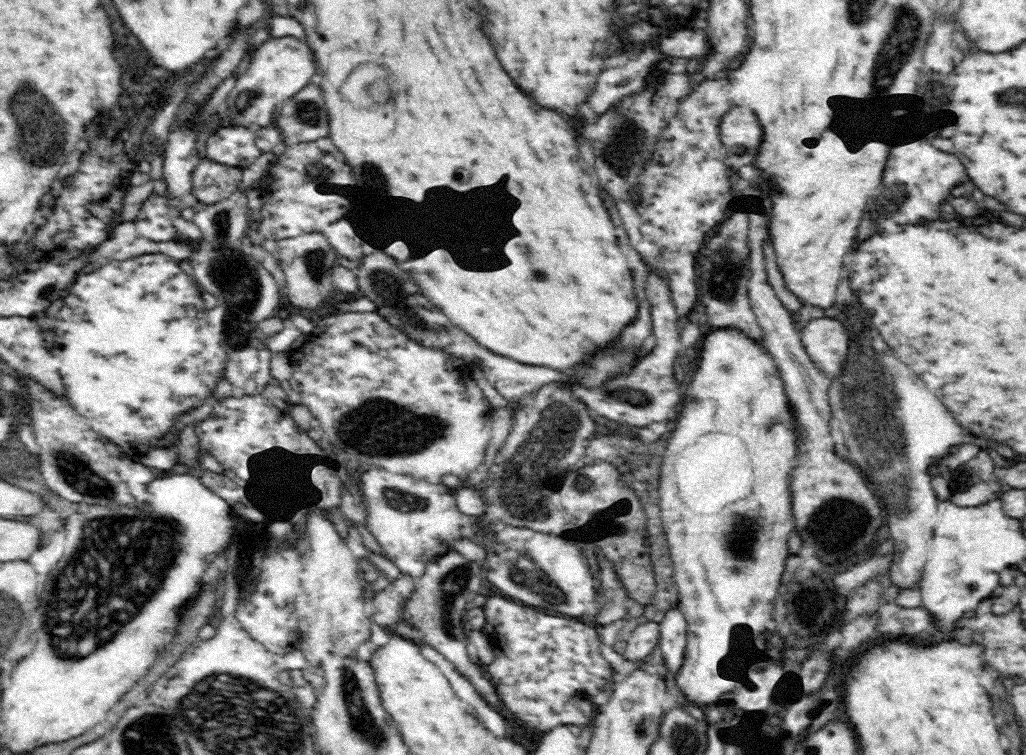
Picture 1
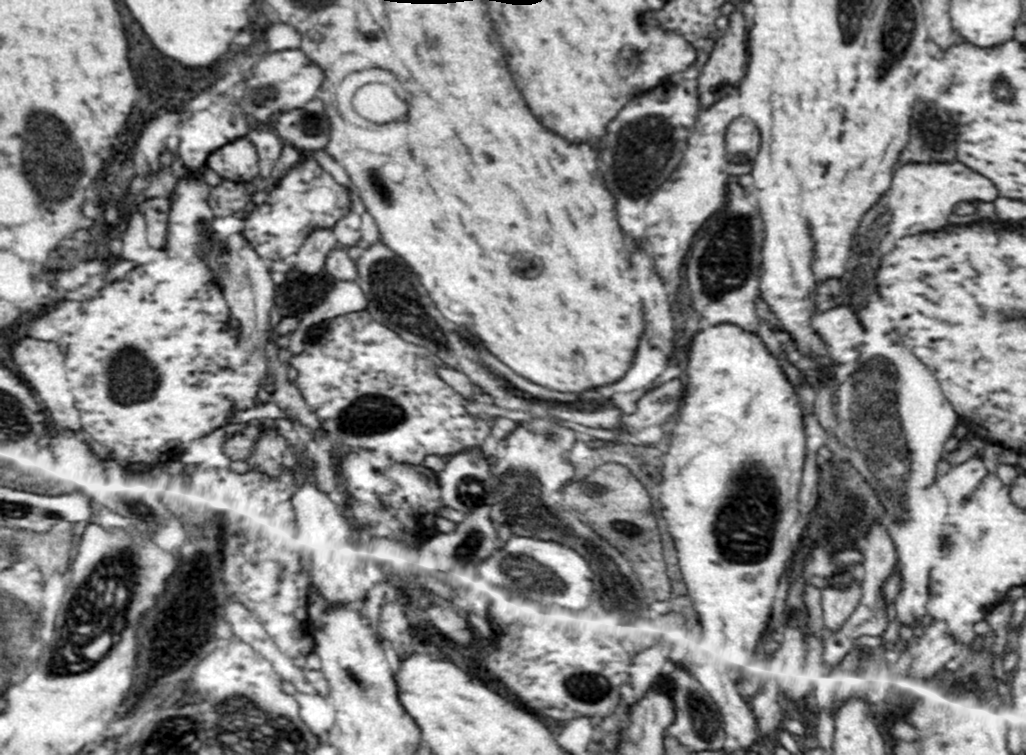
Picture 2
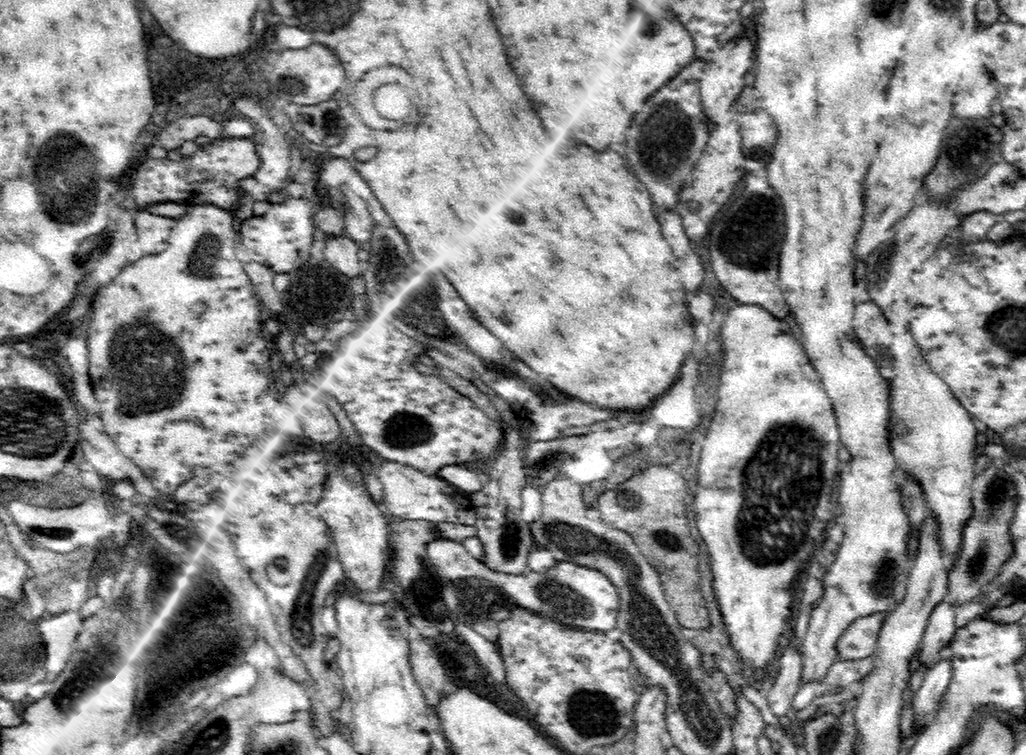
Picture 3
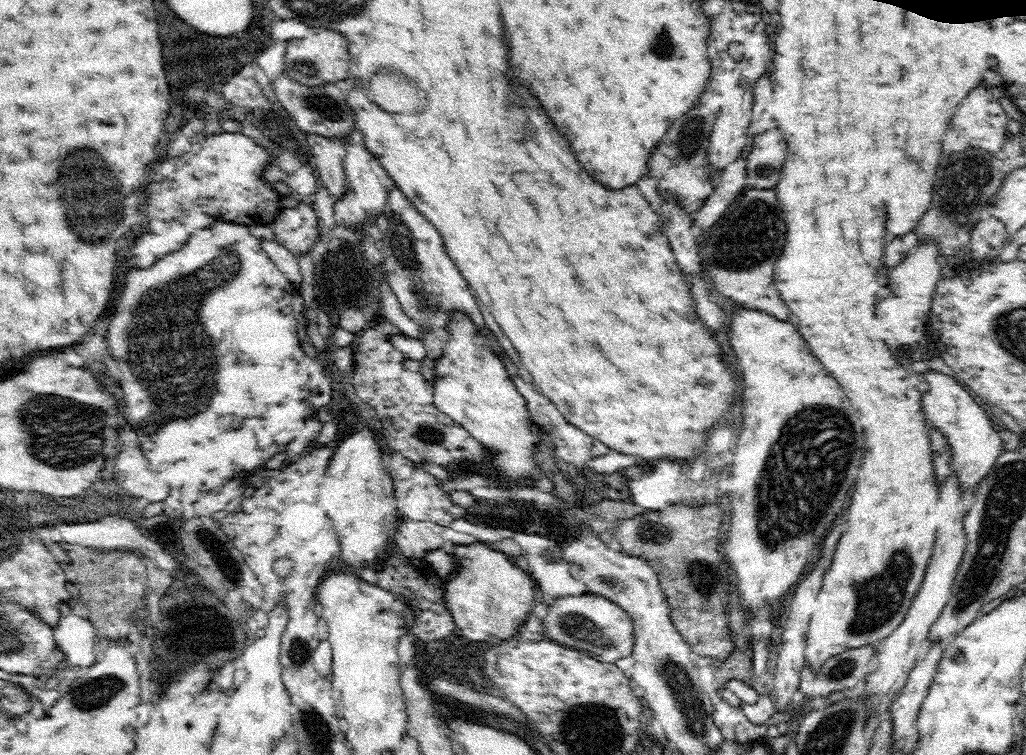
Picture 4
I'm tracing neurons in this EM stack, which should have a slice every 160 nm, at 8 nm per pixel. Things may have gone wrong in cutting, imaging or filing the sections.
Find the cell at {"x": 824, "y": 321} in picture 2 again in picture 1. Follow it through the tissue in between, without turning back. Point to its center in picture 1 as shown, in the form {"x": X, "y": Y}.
{"x": 826, "y": 339}

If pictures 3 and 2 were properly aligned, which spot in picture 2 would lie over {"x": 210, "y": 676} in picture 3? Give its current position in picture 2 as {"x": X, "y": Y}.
{"x": 202, "y": 676}

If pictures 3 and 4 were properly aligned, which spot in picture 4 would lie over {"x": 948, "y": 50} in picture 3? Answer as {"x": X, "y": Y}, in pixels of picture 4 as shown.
{"x": 940, "y": 57}

